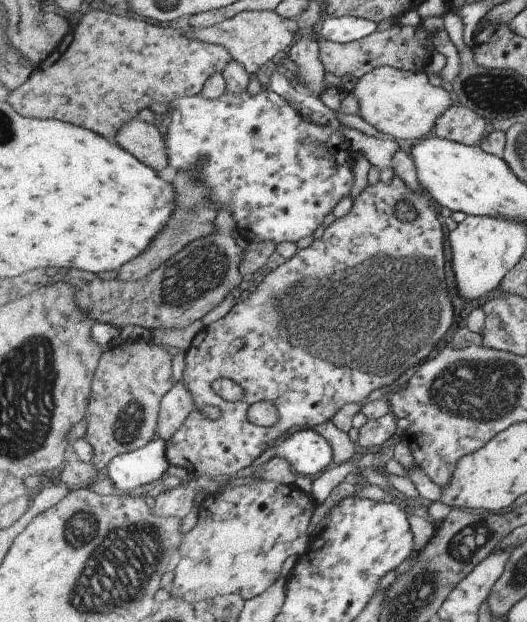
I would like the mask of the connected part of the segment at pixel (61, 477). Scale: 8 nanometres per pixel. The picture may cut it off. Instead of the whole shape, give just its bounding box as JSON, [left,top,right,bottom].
[55,446,103,488]

